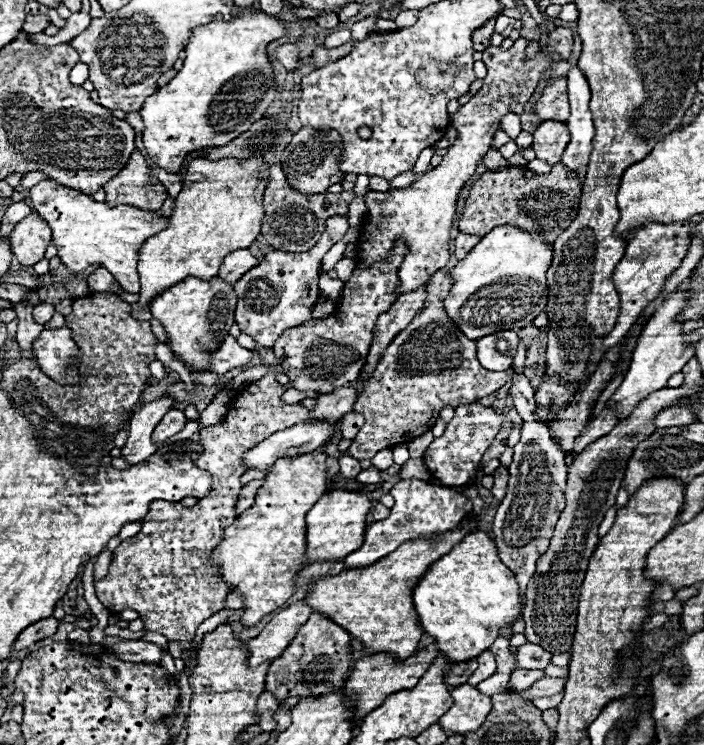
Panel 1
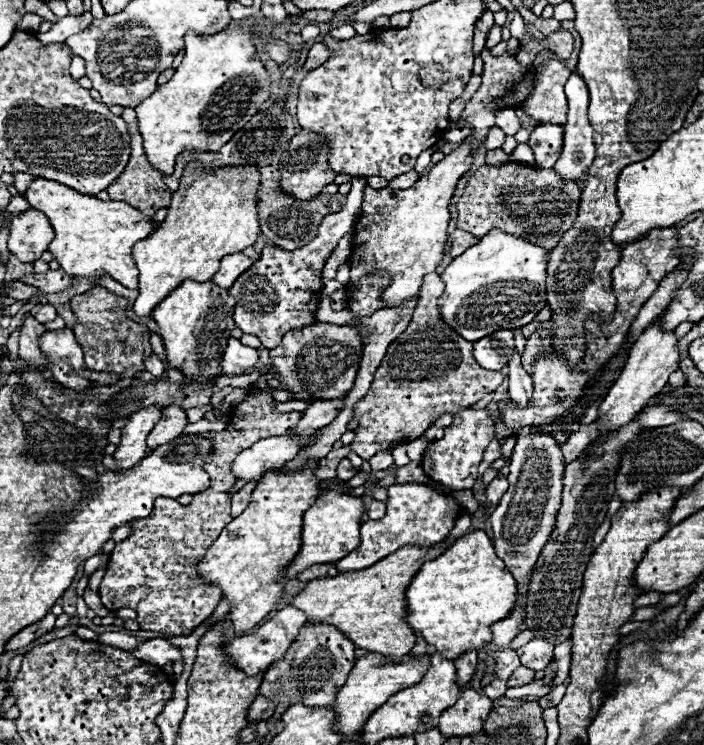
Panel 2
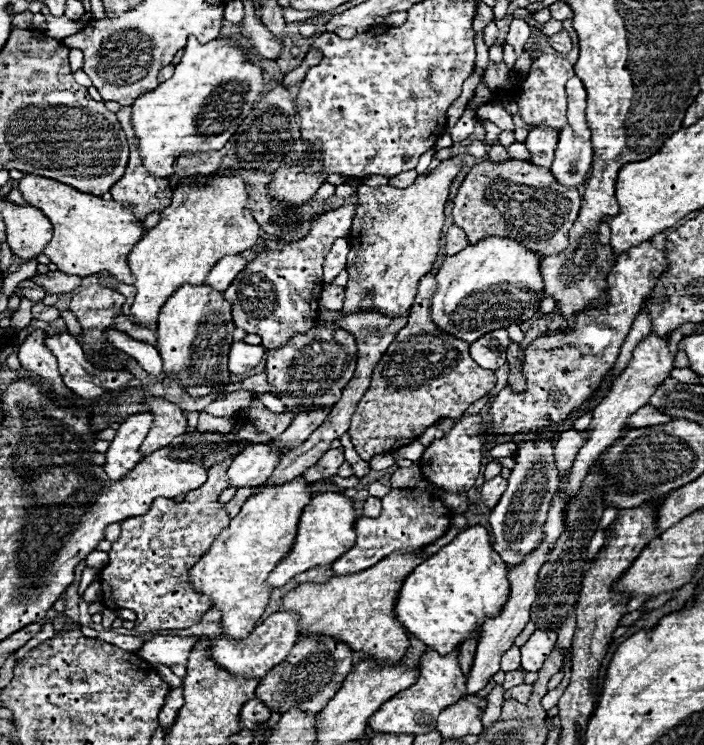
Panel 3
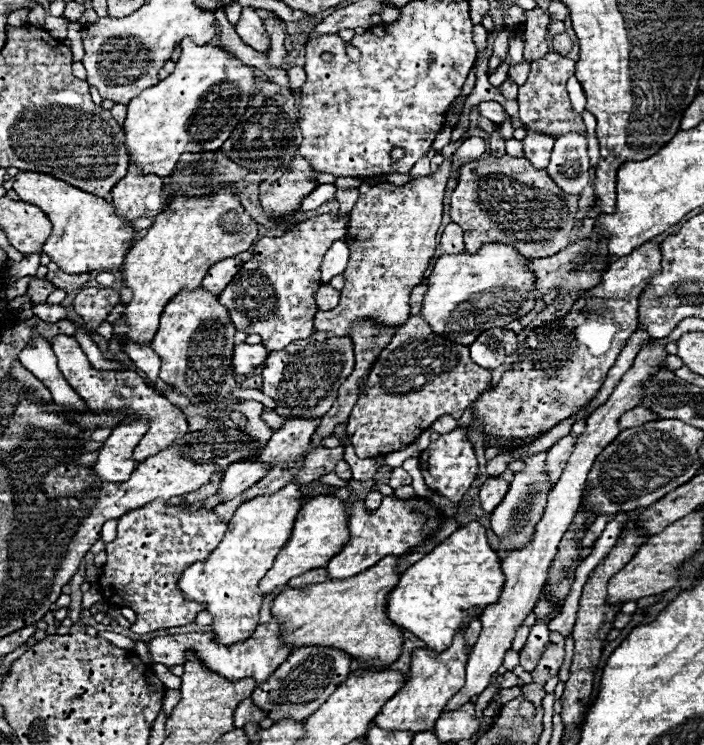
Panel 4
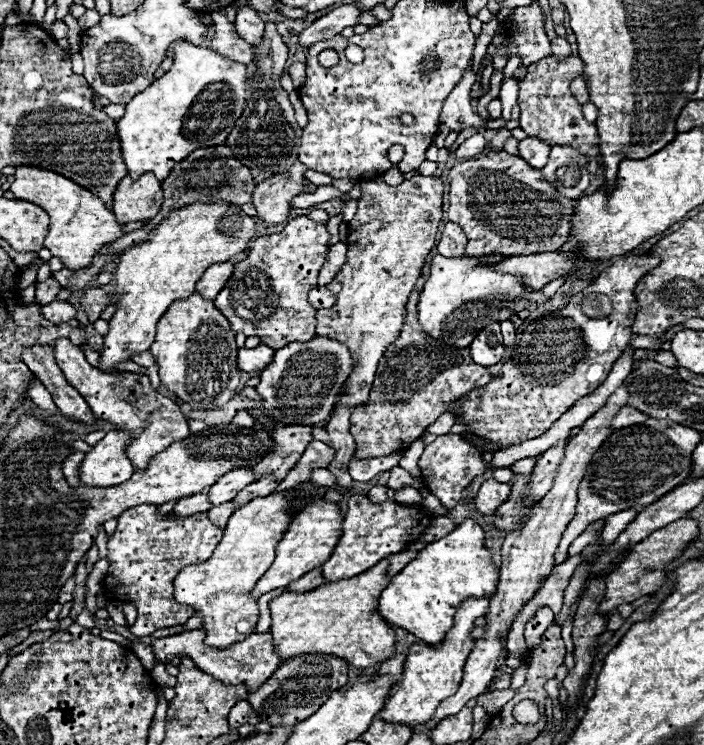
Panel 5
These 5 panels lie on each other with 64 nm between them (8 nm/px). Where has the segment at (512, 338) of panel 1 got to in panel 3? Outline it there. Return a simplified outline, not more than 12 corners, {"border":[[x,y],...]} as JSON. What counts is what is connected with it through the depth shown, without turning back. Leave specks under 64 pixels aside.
{"border":[[494,330],[472,342],[470,356],[480,368],[506,364],[508,332]]}

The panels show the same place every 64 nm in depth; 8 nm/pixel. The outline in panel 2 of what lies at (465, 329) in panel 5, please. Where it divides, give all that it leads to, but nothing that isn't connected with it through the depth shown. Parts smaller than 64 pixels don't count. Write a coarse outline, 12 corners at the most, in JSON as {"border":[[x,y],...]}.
{"border":[[490,230],[444,270],[468,342],[546,306],[542,246]]}

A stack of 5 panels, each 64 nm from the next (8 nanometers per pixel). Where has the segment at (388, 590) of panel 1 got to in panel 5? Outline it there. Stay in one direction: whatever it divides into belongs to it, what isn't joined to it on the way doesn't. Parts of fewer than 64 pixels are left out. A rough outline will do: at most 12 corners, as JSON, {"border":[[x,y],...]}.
{"border":[[390,562],[270,600],[278,656],[394,656]]}

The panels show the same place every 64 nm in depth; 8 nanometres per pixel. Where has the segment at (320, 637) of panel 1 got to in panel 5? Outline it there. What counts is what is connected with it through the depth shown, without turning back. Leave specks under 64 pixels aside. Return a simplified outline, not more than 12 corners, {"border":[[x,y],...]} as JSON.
{"border":[[294,656],[248,696],[270,726],[296,726],[348,682],[338,656]]}

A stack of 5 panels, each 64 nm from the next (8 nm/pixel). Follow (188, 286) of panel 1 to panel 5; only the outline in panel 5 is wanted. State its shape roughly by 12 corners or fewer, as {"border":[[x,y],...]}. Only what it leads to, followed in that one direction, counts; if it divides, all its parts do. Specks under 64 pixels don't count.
{"border":[[212,300],[170,304],[150,352],[192,410],[236,396],[234,330]]}

